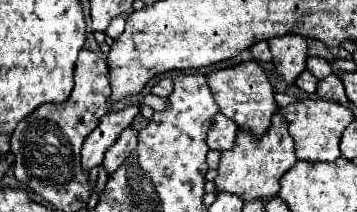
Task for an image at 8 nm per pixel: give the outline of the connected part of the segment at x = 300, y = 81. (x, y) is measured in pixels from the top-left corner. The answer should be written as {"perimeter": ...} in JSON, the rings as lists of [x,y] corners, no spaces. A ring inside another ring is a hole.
{"perimeter":[[[303,71],[303,73],[297,77],[295,85],[297,85],[299,89],[303,89],[305,93],[315,93],[315,91],[317,91],[317,77],[315,77],[311,71]]]}

